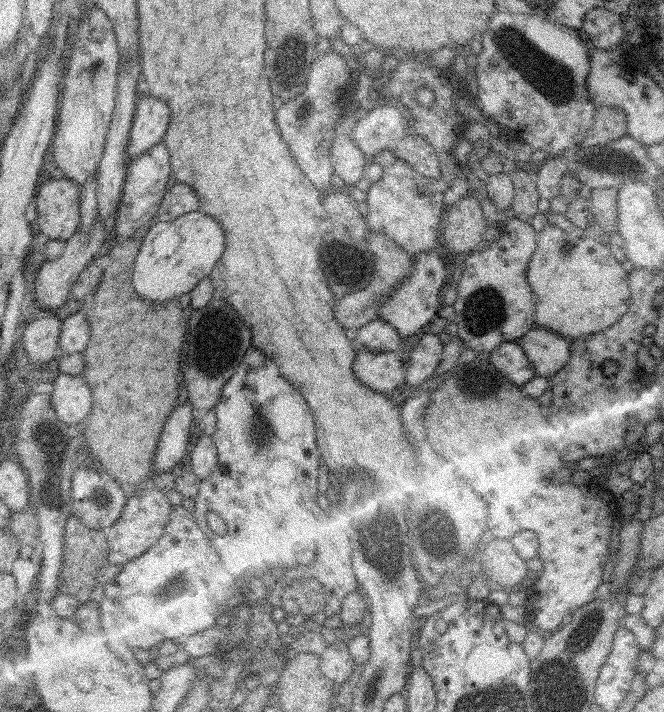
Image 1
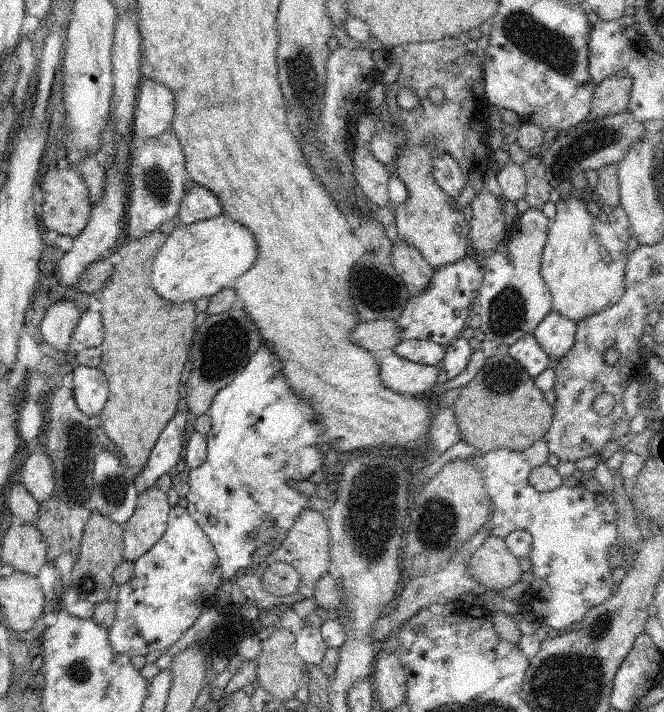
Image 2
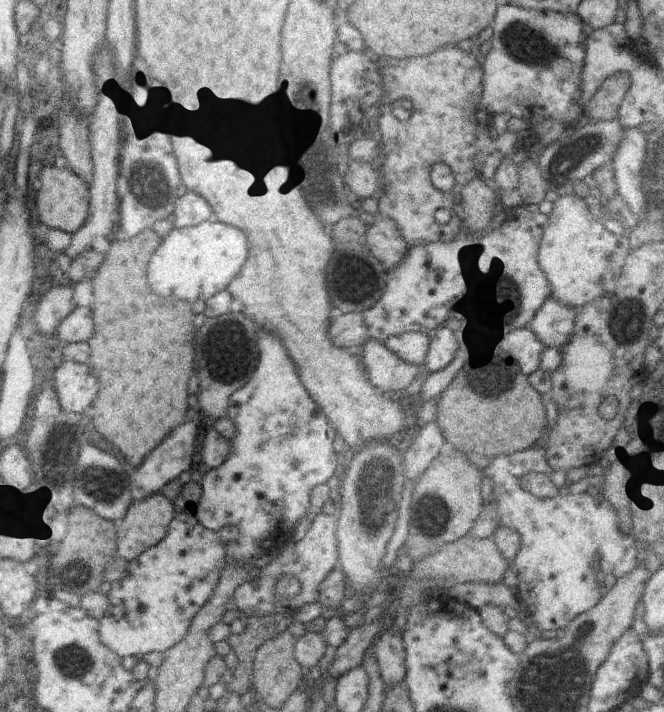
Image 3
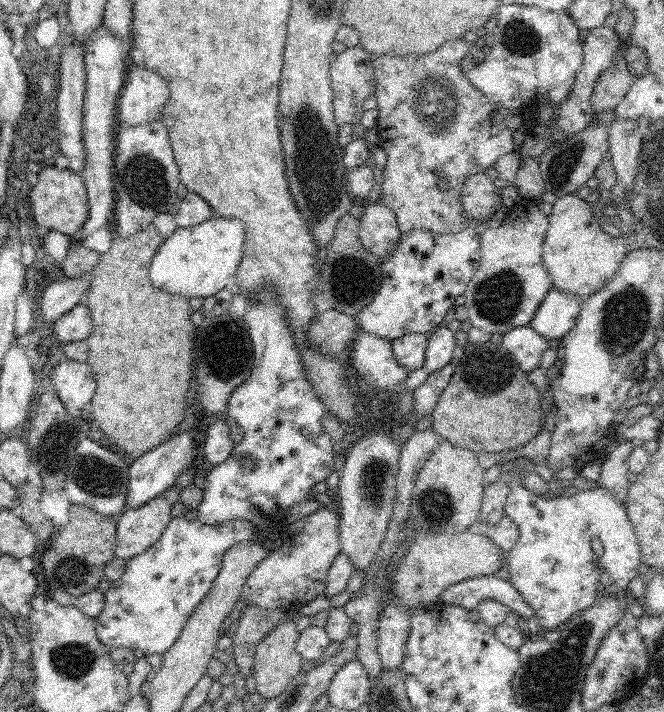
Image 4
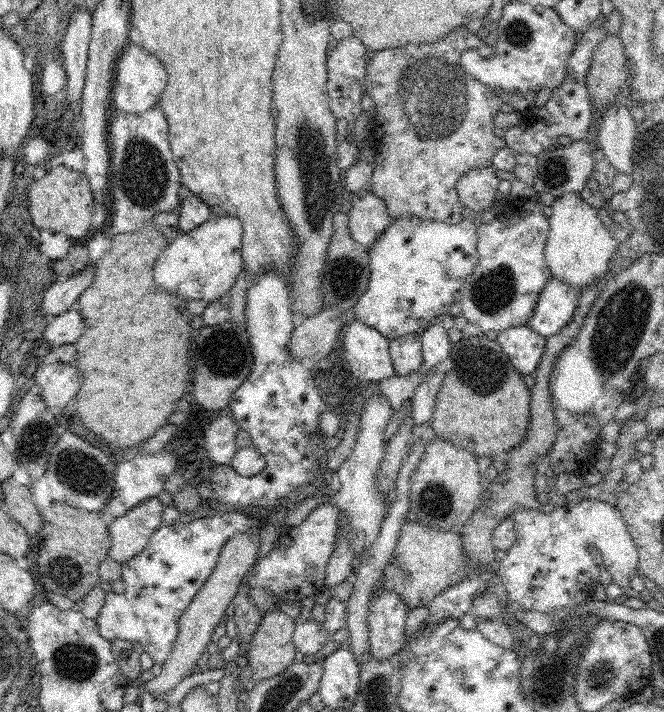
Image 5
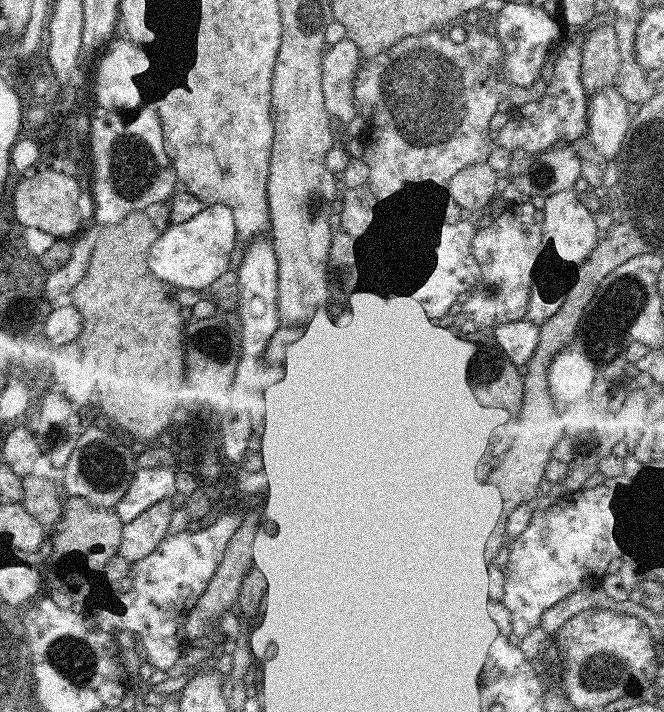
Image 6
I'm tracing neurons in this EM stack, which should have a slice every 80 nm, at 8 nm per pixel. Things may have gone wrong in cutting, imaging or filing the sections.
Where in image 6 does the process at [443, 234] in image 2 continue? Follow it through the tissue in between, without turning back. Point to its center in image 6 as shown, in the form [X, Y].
[427, 103]

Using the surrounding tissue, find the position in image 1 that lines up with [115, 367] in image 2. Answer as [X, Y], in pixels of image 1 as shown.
[98, 373]

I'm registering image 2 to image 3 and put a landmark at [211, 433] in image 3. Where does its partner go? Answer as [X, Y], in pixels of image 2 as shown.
[195, 430]

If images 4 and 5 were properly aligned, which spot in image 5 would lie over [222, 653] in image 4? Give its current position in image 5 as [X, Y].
[220, 649]

